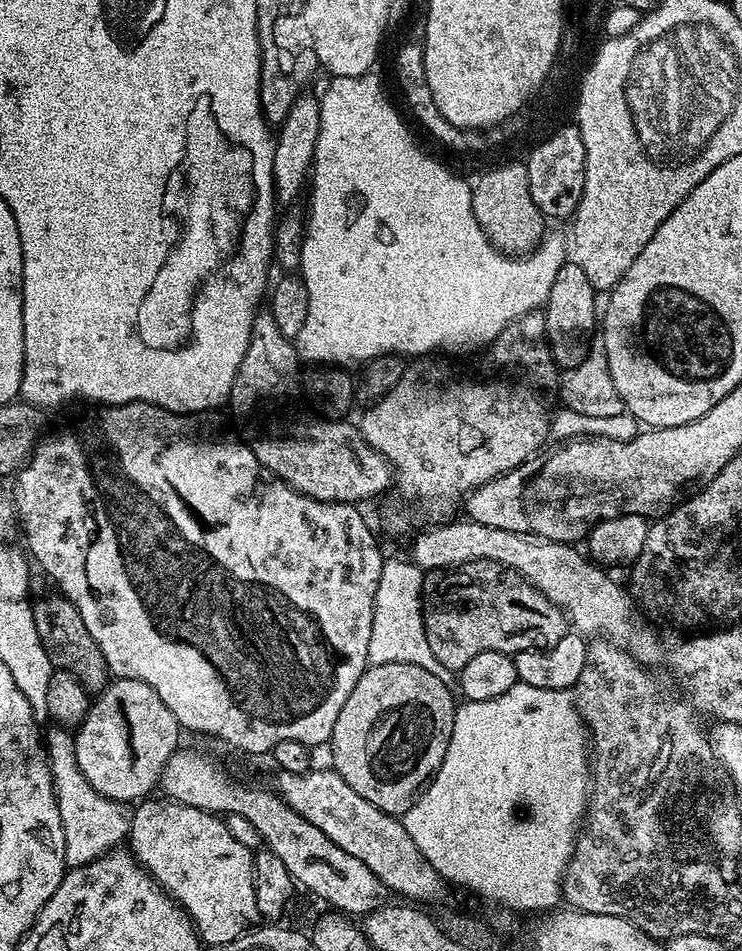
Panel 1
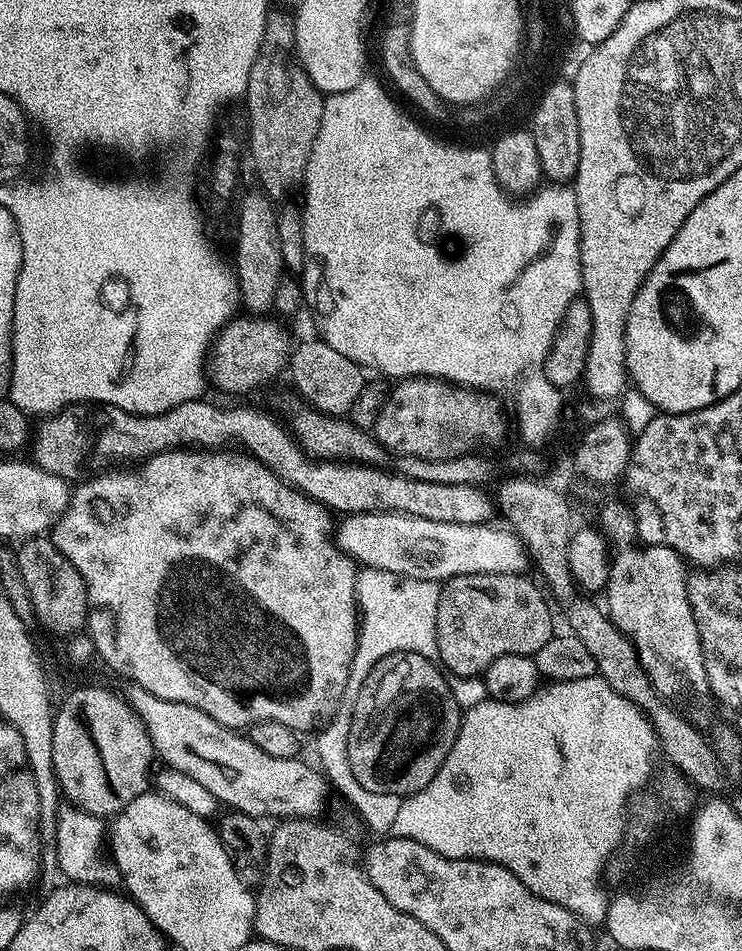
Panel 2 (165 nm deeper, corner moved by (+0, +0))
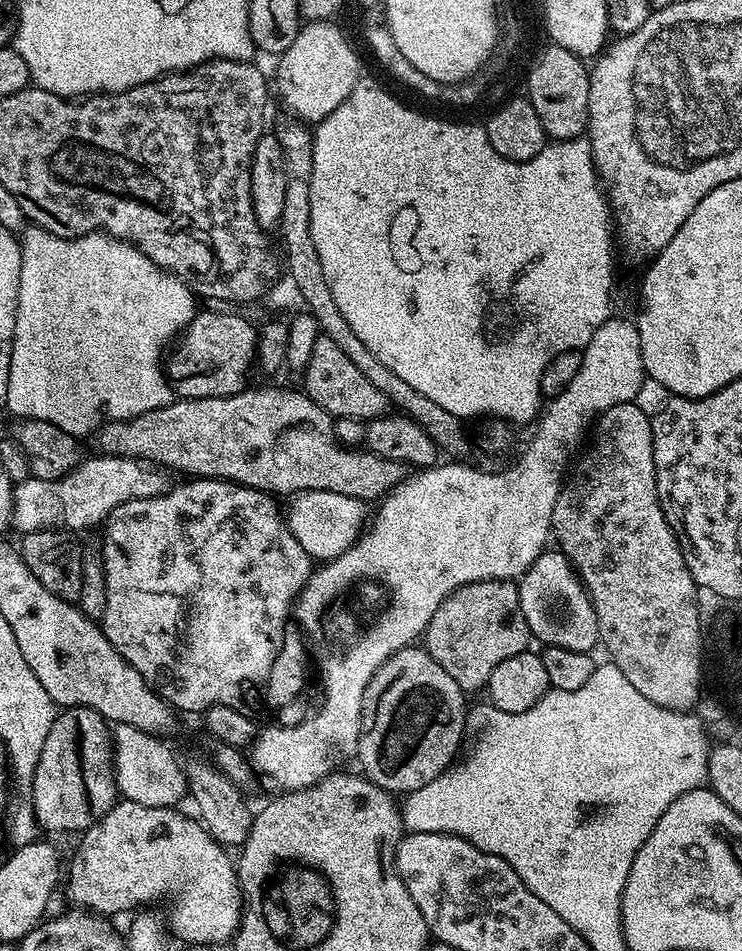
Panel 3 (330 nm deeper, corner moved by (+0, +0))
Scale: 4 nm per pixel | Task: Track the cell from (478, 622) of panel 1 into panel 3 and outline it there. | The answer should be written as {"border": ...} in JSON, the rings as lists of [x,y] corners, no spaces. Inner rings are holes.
{"border":[[[483,580],[451,592],[446,602],[438,606],[434,618],[430,618],[422,644],[434,658],[434,662],[438,662],[438,666],[442,666],[442,670],[446,670],[446,674],[450,674],[454,682],[458,682],[464,693],[472,694],[479,688],[480,691],[487,689],[490,674],[494,674],[494,666],[498,666],[498,662],[506,662],[506,658],[514,658],[514,654],[527,652],[530,648],[530,633],[522,614],[519,587],[511,580]]]}

